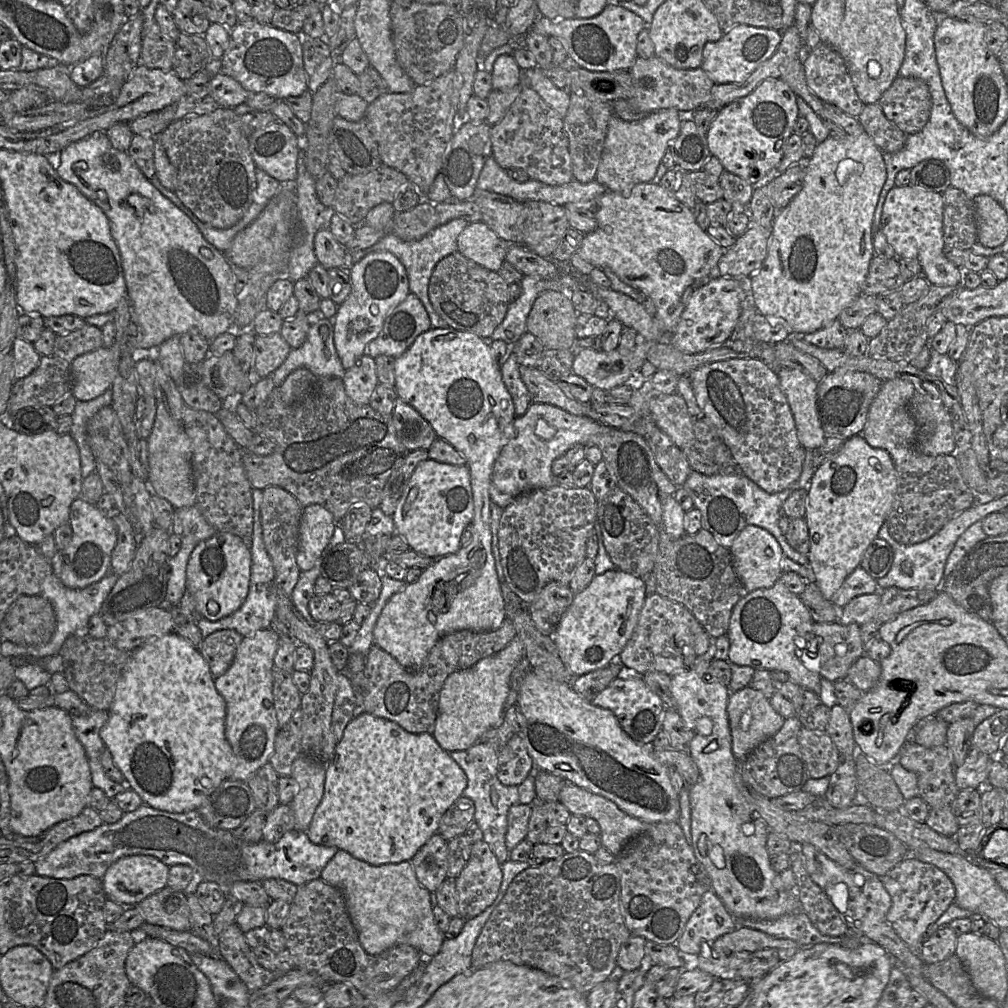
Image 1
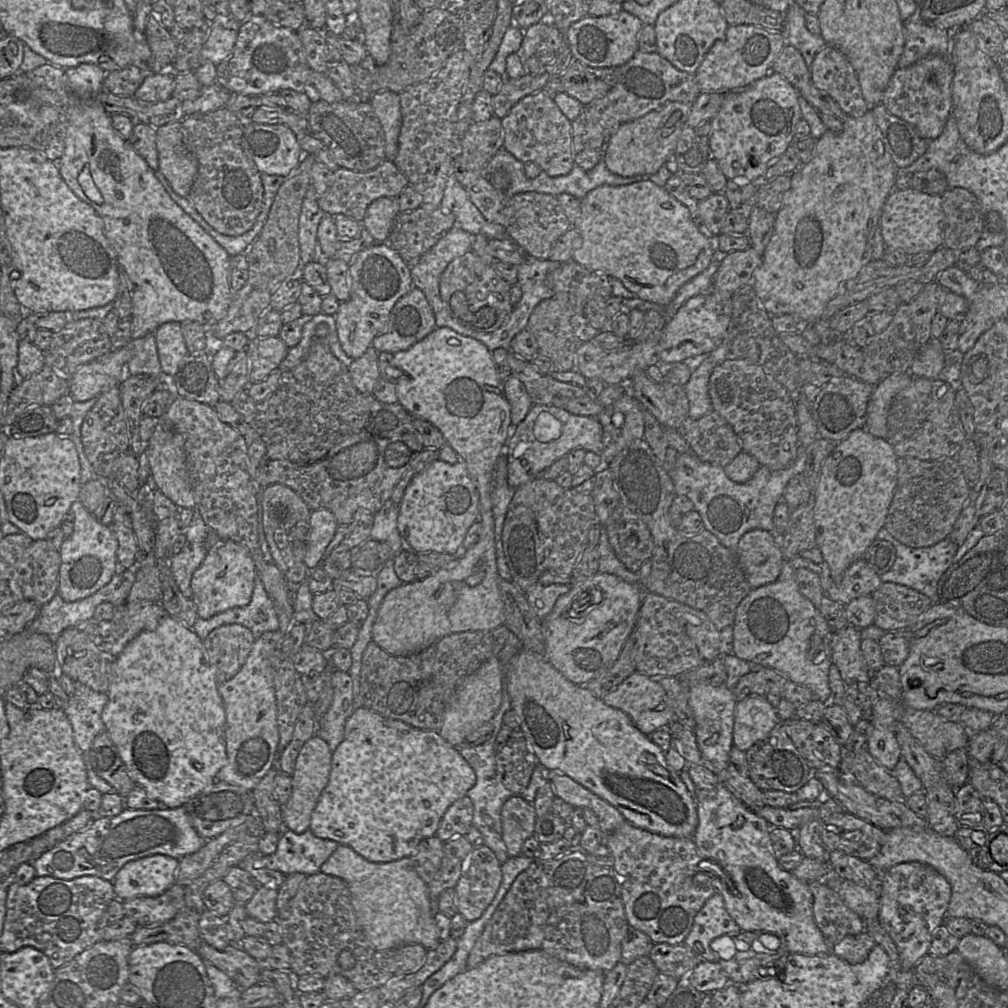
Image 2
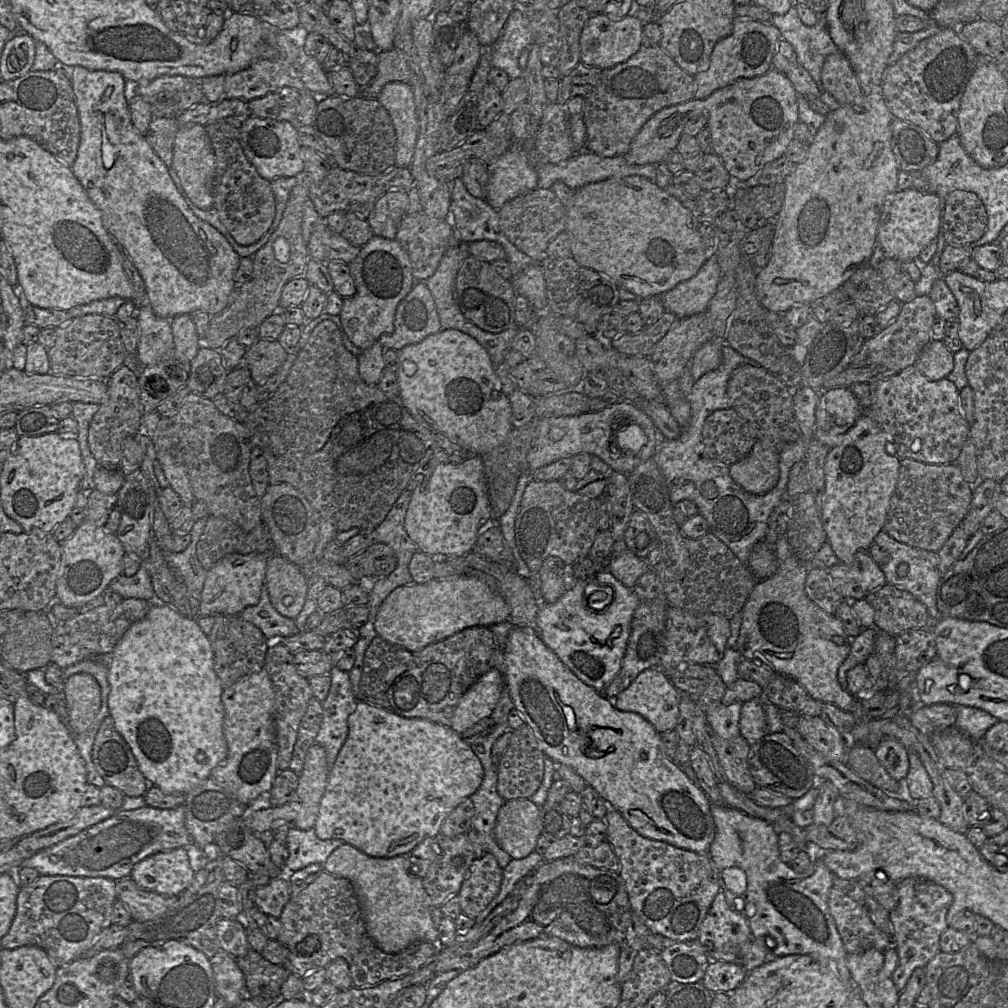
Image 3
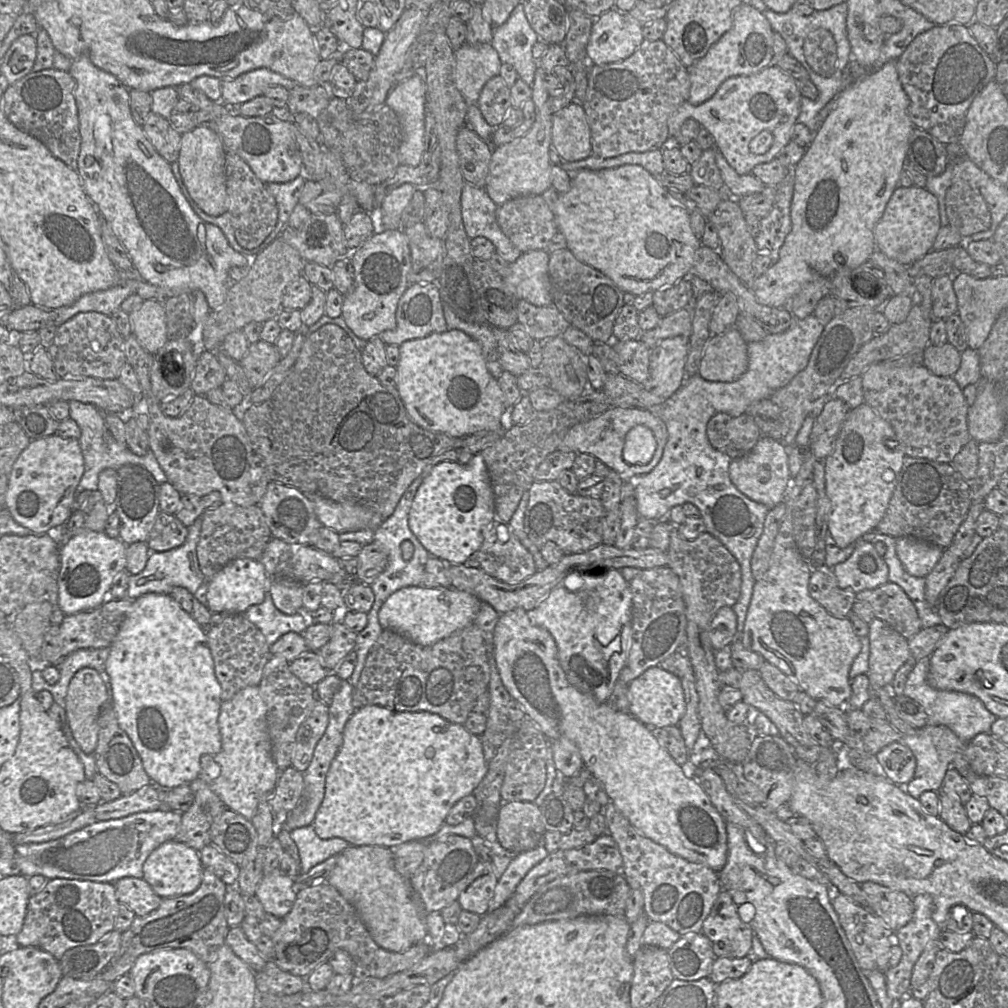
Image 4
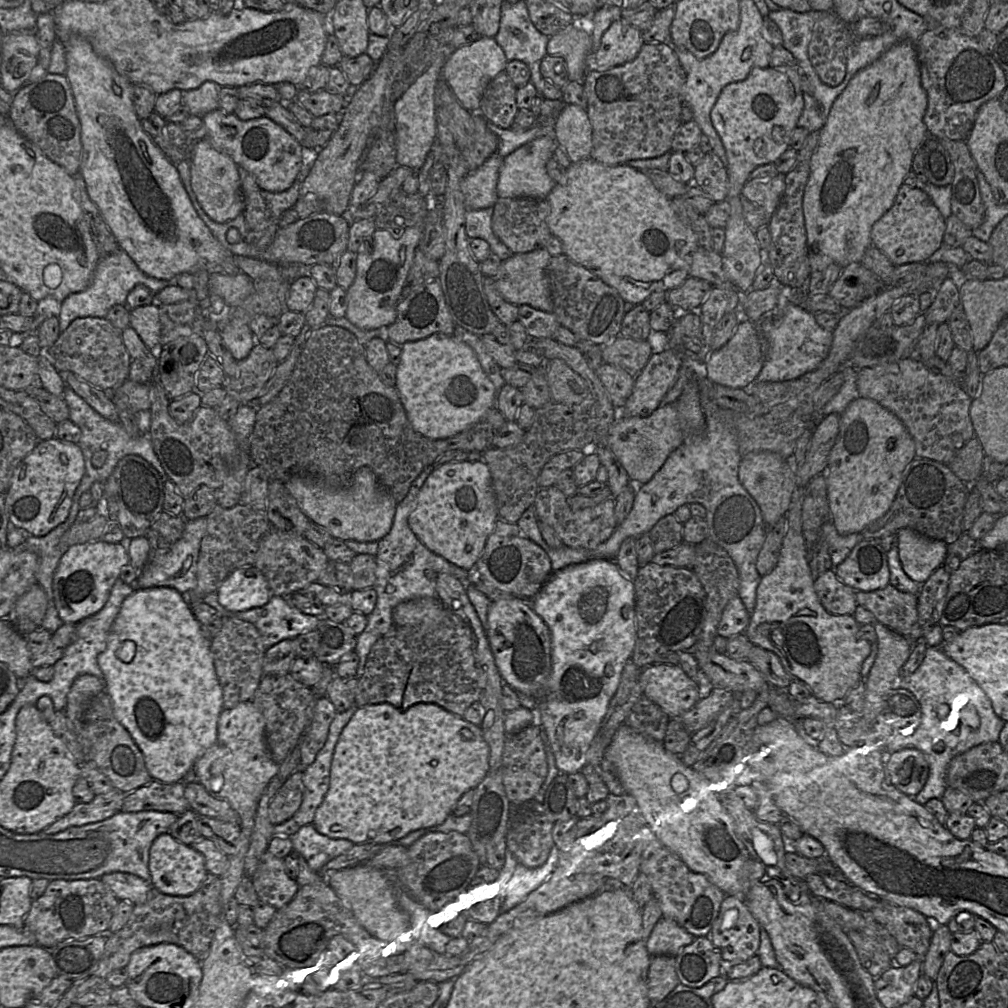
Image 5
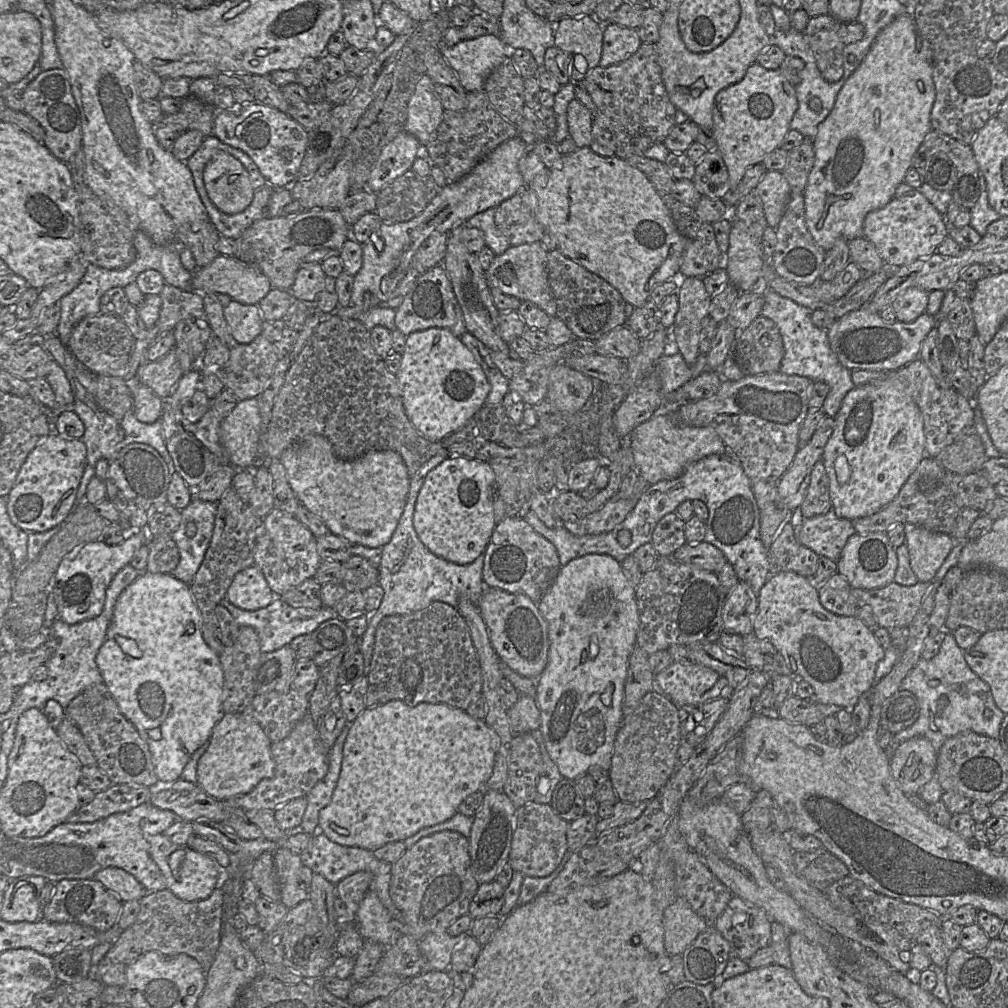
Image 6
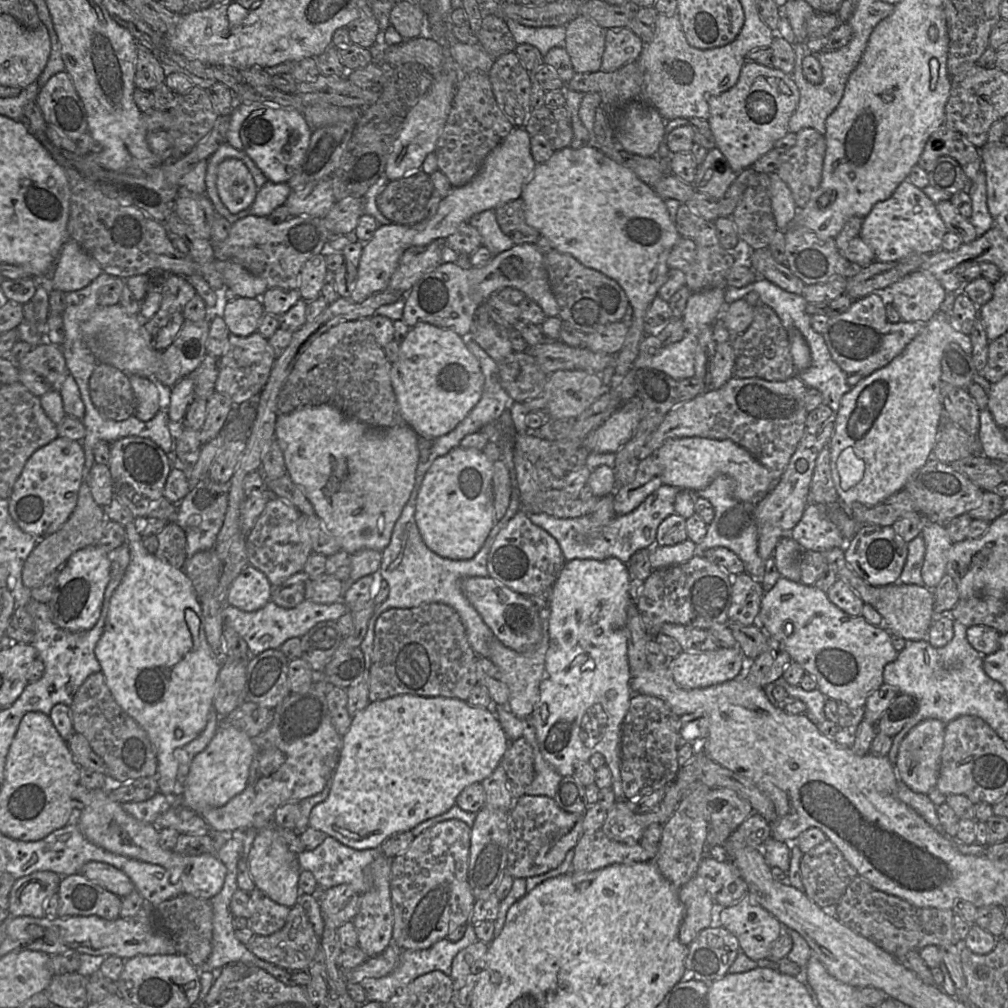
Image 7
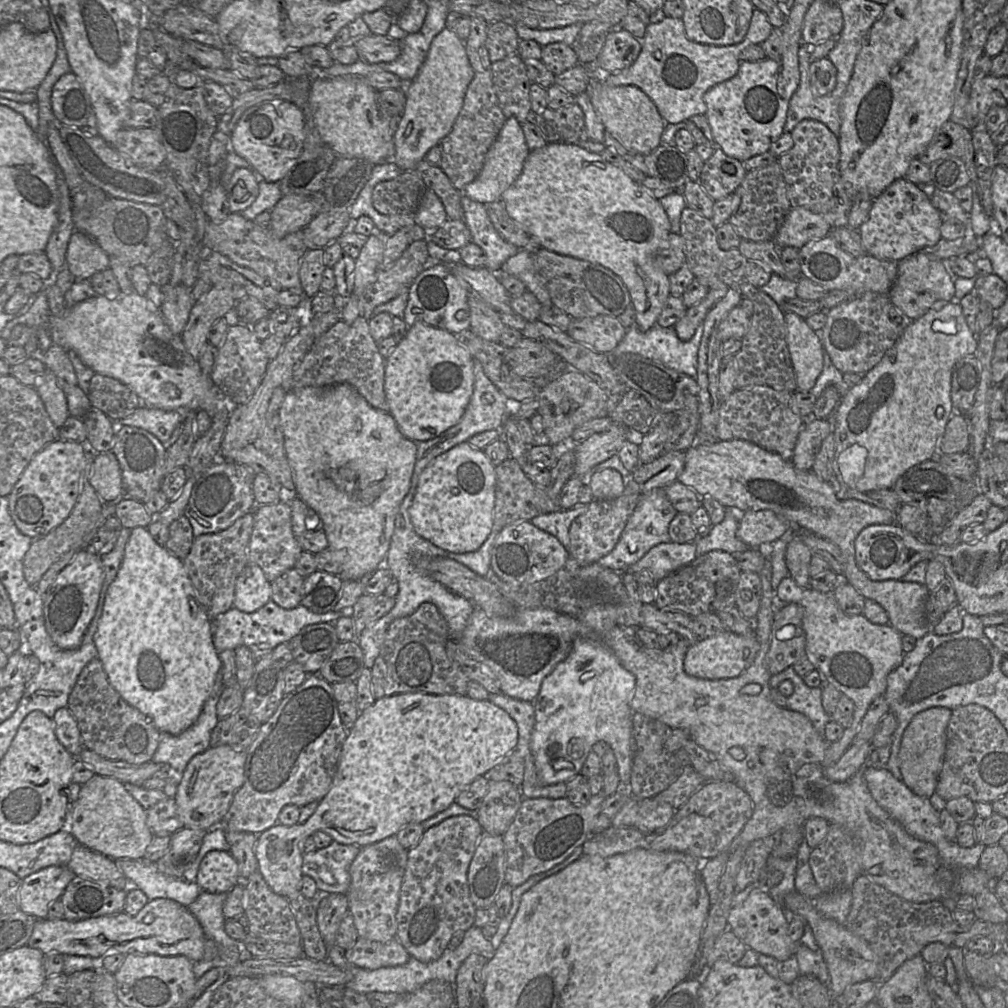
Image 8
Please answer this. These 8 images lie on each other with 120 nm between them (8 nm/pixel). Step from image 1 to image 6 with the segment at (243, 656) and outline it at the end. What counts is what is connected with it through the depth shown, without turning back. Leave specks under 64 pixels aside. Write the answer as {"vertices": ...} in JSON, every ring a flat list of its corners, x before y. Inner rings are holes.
{"vertices":[[242,713,223,714,215,725,207,750,198,760,196,784,209,796,225,800,250,792,262,779,274,775,271,742,259,723]]}

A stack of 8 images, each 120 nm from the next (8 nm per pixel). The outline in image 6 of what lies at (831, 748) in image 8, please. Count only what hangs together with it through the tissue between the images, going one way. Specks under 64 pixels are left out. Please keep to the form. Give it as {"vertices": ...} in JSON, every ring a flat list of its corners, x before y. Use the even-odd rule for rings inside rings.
{"vertices":[[782,571,775,575,771,575,761,588,758,597,758,609,753,618,753,633,759,639,770,641,785,659,786,663,789,666,790,674,796,679,804,679,809,684,811,684,814,689,814,700,818,704,822,704,825,707,832,709,833,713,835,714,837,714,837,712,841,708,846,708,851,712,851,709,855,706,858,700,862,696,867,696,867,694,875,684,875,670,877,664,885,656,885,650,875,638,872,628,869,628,857,616,840,616,825,609,820,603,818,588,816,588,807,577,799,575,798,573,792,571]]}

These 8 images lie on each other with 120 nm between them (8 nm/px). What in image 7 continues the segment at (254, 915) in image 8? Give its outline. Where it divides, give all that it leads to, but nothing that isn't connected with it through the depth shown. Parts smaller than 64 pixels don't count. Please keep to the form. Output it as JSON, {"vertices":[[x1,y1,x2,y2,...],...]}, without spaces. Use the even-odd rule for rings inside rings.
{"vertices":[[255,887,250,893,251,916,248,927,255,935,271,935,285,925,290,908,270,899,266,893]]}

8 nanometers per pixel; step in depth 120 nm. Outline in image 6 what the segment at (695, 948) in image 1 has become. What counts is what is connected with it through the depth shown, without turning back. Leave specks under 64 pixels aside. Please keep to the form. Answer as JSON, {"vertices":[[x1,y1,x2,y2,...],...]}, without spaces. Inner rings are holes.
{"vertices":[[734,895,714,926,729,942,731,958,747,961,770,944,771,923,764,909]]}

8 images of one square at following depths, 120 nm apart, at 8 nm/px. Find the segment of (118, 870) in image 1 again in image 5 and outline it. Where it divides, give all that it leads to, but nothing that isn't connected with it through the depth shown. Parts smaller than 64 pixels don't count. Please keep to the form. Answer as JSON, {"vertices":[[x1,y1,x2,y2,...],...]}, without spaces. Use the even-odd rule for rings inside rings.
{"vertices":[[169,833,161,834,150,848,149,871,156,891,169,896,191,896,207,881,209,872,204,856,192,846,174,839]]}

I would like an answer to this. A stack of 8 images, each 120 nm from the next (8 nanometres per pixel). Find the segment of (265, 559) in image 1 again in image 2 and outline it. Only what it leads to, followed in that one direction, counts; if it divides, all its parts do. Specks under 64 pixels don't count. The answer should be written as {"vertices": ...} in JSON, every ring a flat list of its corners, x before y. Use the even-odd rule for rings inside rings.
{"vertices":[[257,575,249,604,228,609,209,619,198,617,193,626,193,631,200,639,204,640,211,631,225,624,241,624,250,629,255,638,264,632,279,629,279,618,275,611,275,605]]}

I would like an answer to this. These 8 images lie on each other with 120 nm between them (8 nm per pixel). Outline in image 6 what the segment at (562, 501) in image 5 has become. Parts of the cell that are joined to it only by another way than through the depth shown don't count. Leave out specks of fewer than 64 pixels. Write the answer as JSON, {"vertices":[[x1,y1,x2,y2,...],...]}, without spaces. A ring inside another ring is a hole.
{"vertices":[[638,476,633,497,624,499,616,494,598,511,577,520,561,521,562,526,577,536,610,532,626,519,648,486,650,484]]}

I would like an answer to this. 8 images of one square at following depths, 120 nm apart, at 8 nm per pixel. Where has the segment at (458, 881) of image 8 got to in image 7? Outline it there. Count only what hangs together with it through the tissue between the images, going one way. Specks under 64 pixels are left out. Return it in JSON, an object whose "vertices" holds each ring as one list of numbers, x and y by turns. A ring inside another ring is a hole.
{"vertices":[[458,819,435,824,415,837,409,848,391,863,393,943,402,950,423,950,447,938,455,928,469,923,475,898,468,883,471,827]]}

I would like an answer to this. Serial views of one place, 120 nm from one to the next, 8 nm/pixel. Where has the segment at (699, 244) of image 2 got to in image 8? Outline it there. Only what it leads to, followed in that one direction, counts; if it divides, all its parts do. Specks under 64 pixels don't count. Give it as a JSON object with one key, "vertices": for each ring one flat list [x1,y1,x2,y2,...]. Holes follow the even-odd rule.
{"vertices":[[565,142,546,143,545,146,530,151,527,156,523,170,517,180,502,194,501,200,504,202,509,216,516,221,531,237,537,239,543,248,561,255,571,256,580,260,599,264,614,274,619,276,625,284,635,312,635,325,641,331,647,331,656,324,661,314,665,302,670,295,670,283,668,275,656,266,655,255,659,248,665,247,665,242,671,233,671,224,661,203,653,194,641,183,634,181,626,175,620,168,603,159,598,153,592,153,575,144]]}

